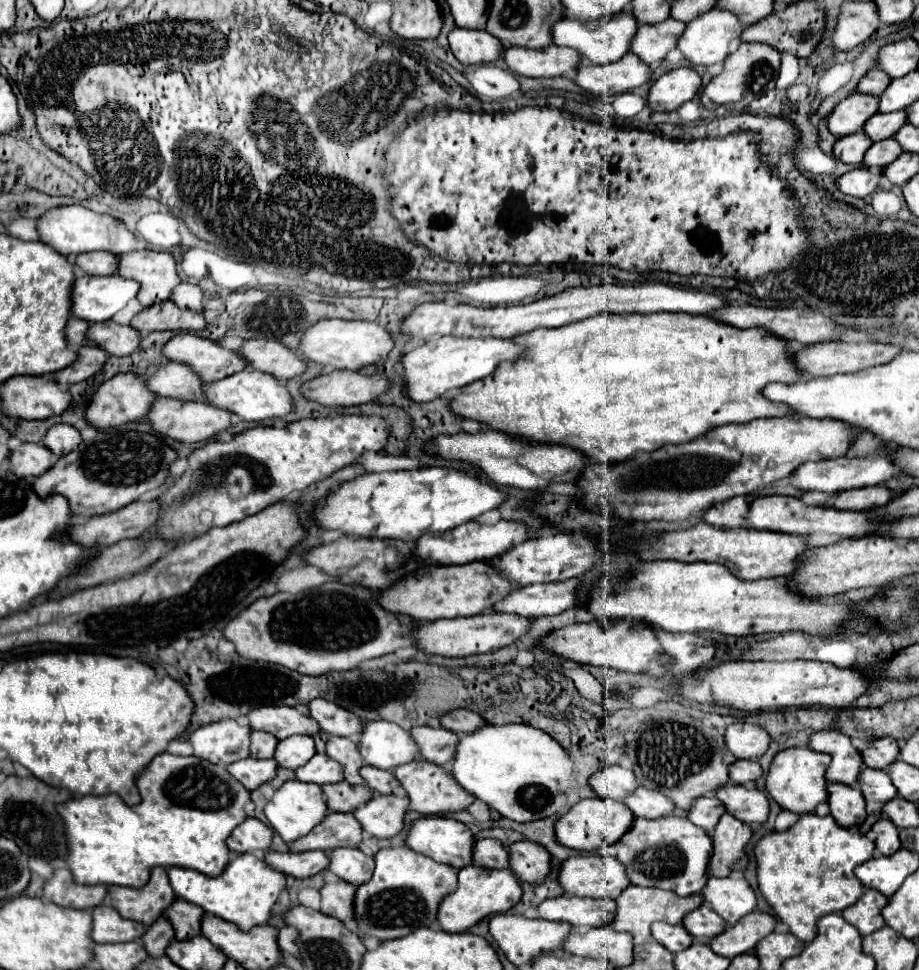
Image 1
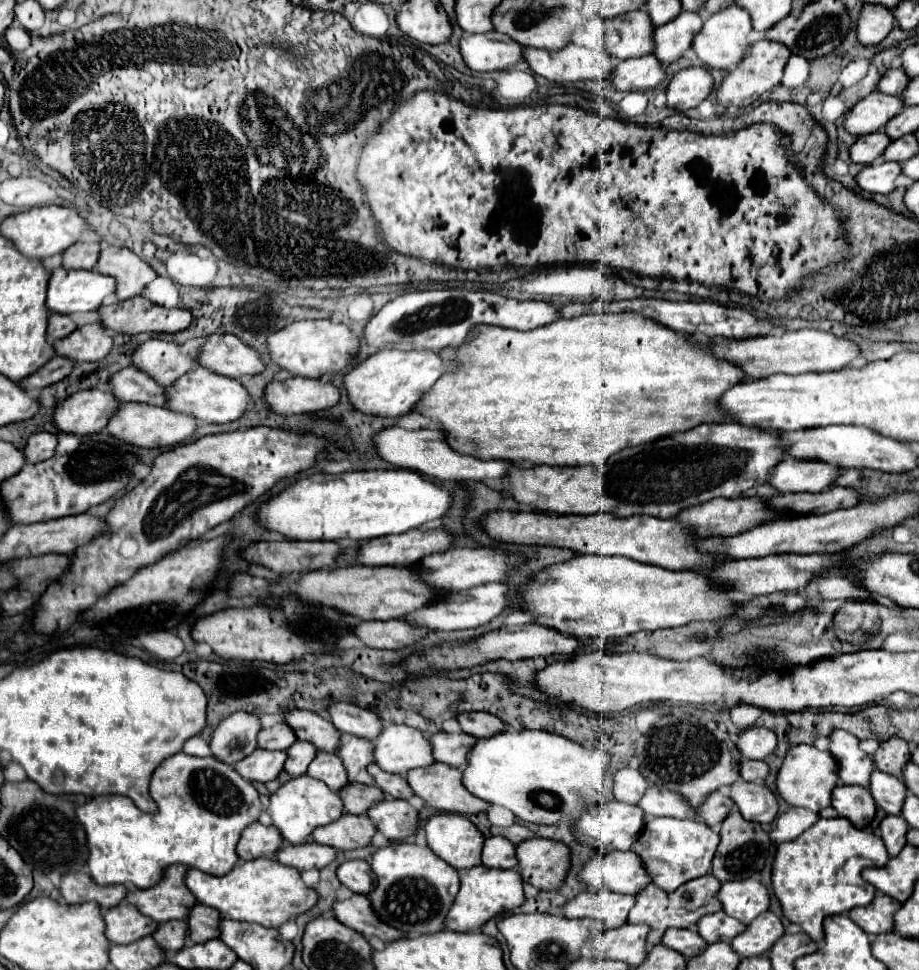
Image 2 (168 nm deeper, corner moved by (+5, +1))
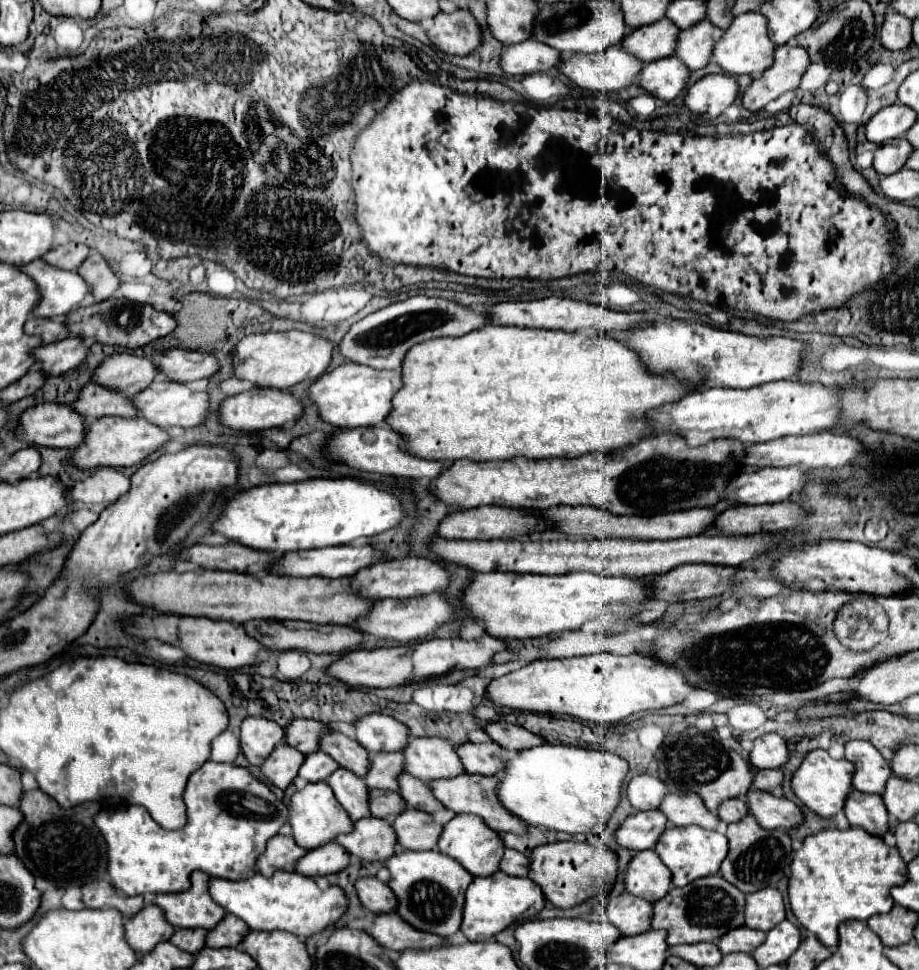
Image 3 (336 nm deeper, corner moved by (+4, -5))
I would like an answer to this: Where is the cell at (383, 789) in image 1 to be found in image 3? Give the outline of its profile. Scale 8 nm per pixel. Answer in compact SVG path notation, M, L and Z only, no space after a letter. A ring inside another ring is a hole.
M400 774L398 782L400 782L400 794L406 800L408 808L416 808L416 810L422 810L428 814L444 808L444 806L440 806L440 802L436 802L430 786L426 782L414 778L412 774Z

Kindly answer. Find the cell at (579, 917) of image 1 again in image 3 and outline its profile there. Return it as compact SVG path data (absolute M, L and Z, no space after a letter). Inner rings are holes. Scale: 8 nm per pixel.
M624 892L622 896L614 898L608 908L604 910L608 914L608 922L612 922L616 928L620 928L622 934L642 934L650 930L652 922L652 902L632 896Z

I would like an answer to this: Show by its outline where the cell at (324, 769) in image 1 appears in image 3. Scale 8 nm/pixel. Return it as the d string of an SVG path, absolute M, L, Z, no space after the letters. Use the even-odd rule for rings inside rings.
M340 768L326 782L354 822L368 816L368 786L364 786L362 778Z

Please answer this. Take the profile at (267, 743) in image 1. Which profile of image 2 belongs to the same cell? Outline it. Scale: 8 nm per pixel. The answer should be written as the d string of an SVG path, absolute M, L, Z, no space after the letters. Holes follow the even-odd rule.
M279 722L279 724L275 724L271 728L263 728L259 732L257 748L261 748L261 750L287 750L295 740L297 740L295 732L287 724Z

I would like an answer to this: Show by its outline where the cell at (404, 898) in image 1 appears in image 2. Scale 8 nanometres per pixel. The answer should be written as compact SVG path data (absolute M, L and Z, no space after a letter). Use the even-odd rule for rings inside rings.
M391 844L373 854L371 868L377 876L377 888L369 892L369 902L377 918L407 936L431 934L443 930L443 920L459 890L459 872L445 860L439 860L425 844Z

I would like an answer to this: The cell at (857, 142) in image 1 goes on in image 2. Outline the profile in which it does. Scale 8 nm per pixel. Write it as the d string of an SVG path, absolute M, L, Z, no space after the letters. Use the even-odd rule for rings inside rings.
M875 132L875 134L867 134L855 140L855 144L849 148L849 156L853 162L859 164L871 164L875 158L879 158L885 150L885 146L891 142L889 136L885 136L883 132Z

